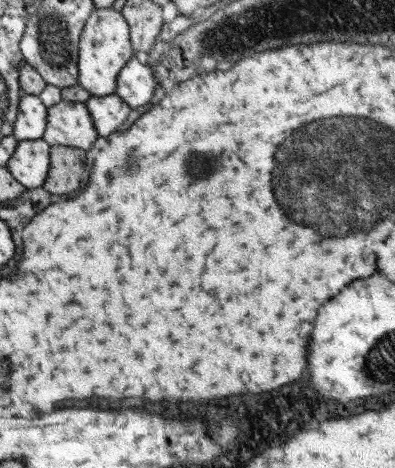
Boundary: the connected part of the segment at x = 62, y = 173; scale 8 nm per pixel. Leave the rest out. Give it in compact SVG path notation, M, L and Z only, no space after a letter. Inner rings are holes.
M51 146L50 166L43 188L58 195L75 192L81 188L81 176L90 154L71 146Z

